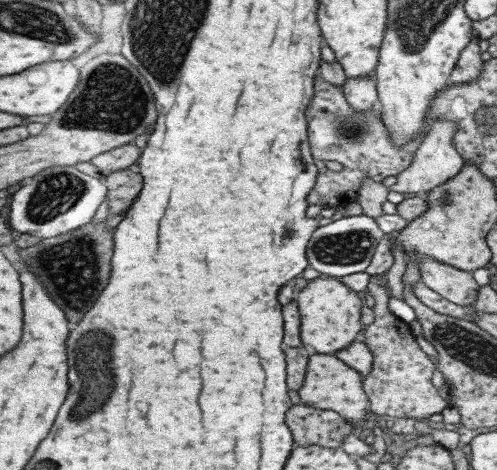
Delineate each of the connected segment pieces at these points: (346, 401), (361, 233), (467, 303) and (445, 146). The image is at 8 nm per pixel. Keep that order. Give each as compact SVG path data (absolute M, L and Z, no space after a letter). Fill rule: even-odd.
M328 354L310 356L302 390L299 392L301 404L340 414L343 418L359 423L369 412L370 402L362 390L362 378L357 369L350 368L341 358Z
M348 216L341 220L330 221L312 233L308 242L308 250L306 250L308 262L310 262L310 267L322 273L322 276L336 279L365 272L384 235L385 232L370 216Z
M428 256L418 258L422 284L454 304L470 308L478 298L478 288L470 272L442 264Z
M438 120L430 126L431 132L420 144L418 151L413 156L413 162L398 177L396 184L389 186L389 191L412 193L417 196L425 197L426 192L442 184L448 183L448 180L454 179L462 168L465 168L462 156L454 149L452 137L454 137L456 124L450 120Z

